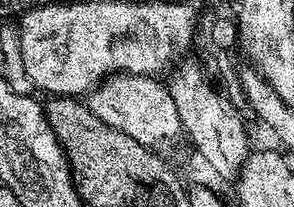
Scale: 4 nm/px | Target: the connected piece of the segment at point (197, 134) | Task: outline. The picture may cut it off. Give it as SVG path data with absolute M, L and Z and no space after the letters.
M181 61L171 71L172 82L167 83L170 96L174 96L174 104L178 108L180 125L183 133L187 137L188 134L192 137L193 148L208 161L209 168L218 177L235 179L250 153L248 130L244 127L243 116L240 115L241 107L233 106L231 100L225 98L223 93L213 85L200 67L199 61L191 61Z

